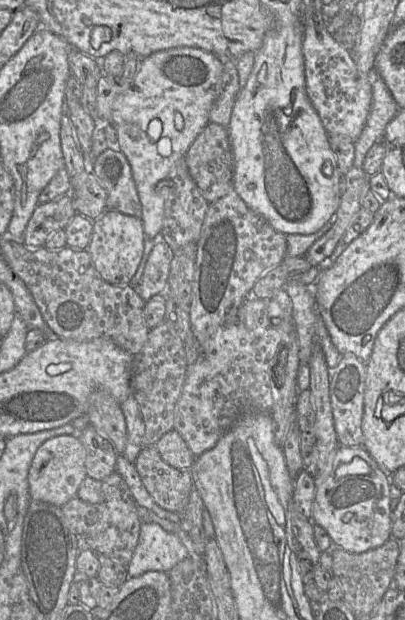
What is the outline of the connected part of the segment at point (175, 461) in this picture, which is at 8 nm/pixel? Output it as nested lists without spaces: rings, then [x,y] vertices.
[[[172,429],[165,433],[155,444],[163,461],[177,469],[191,469],[196,456],[189,449],[178,431]]]

